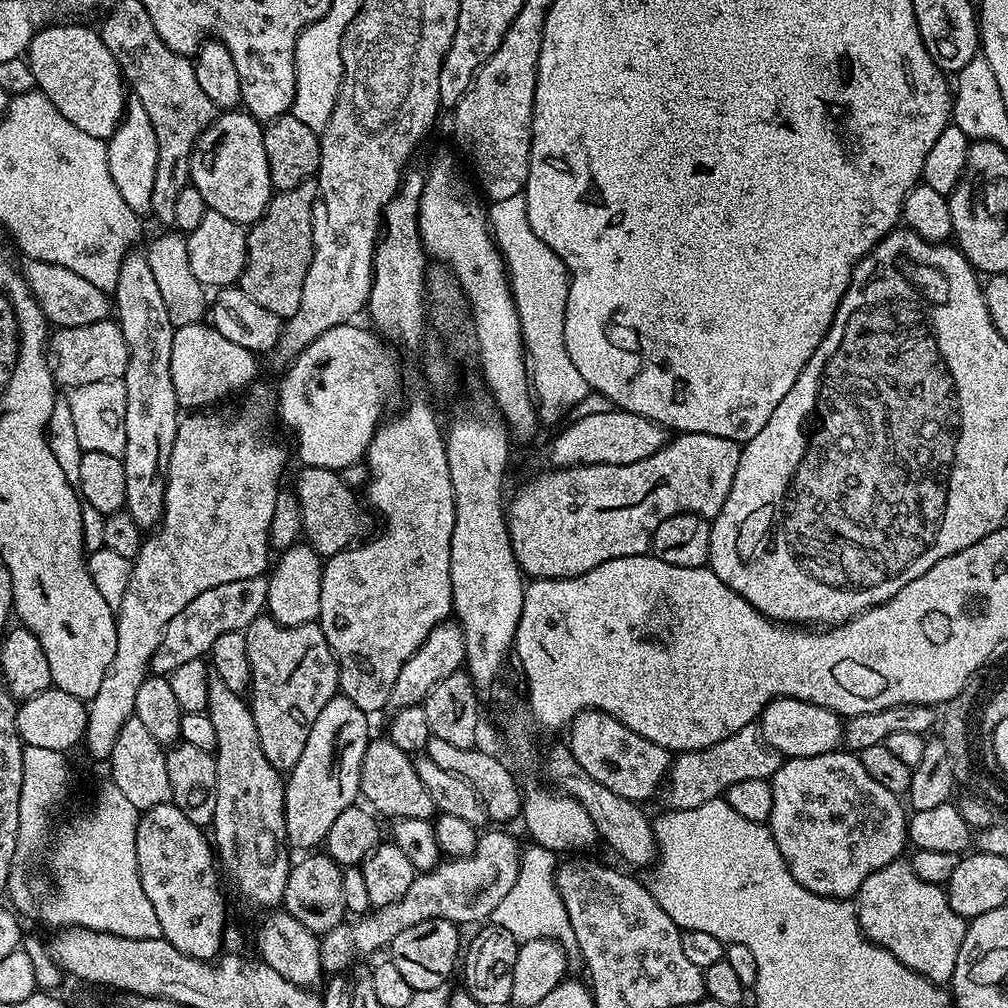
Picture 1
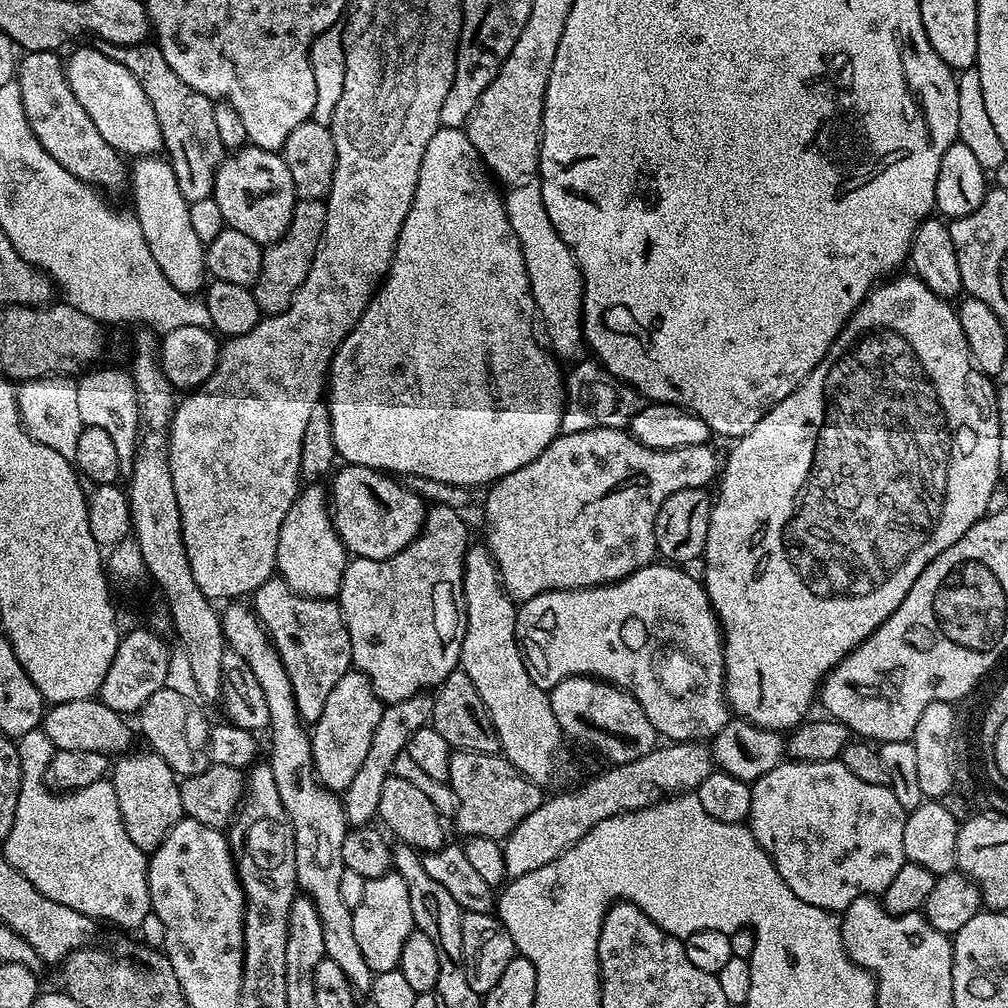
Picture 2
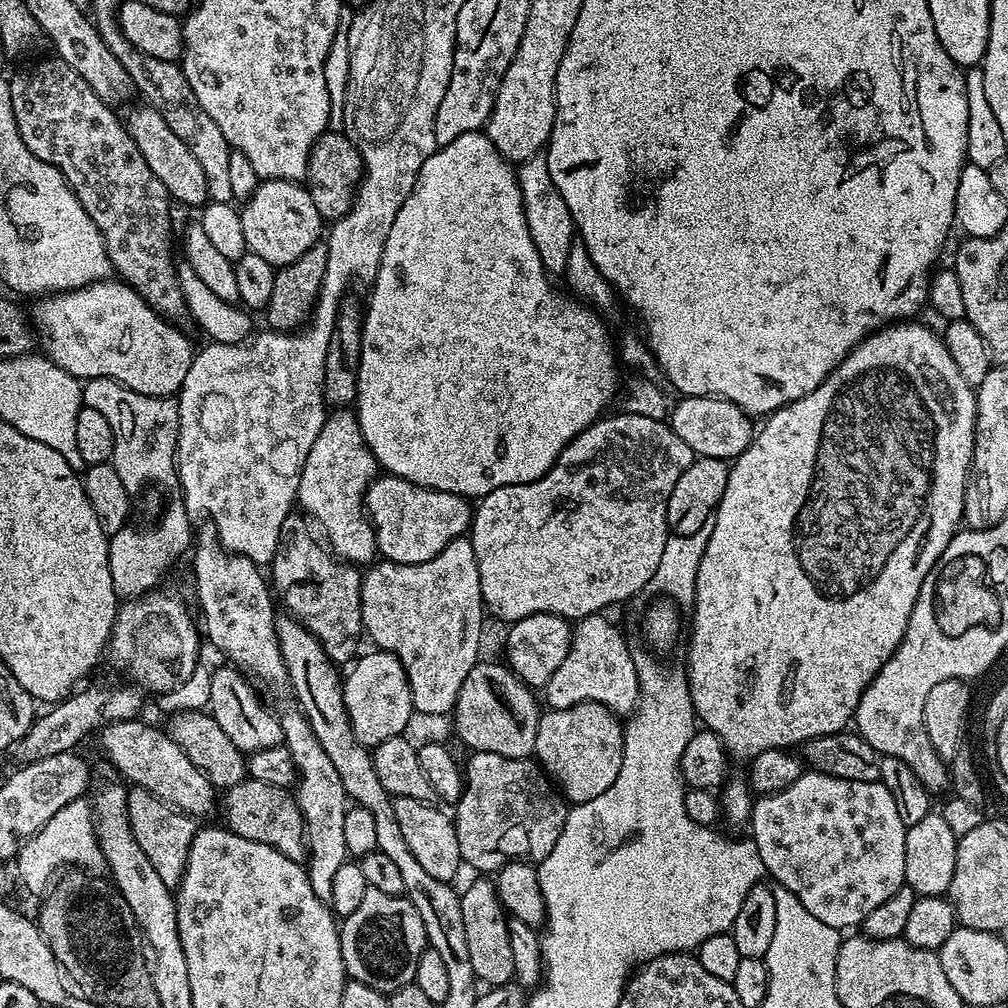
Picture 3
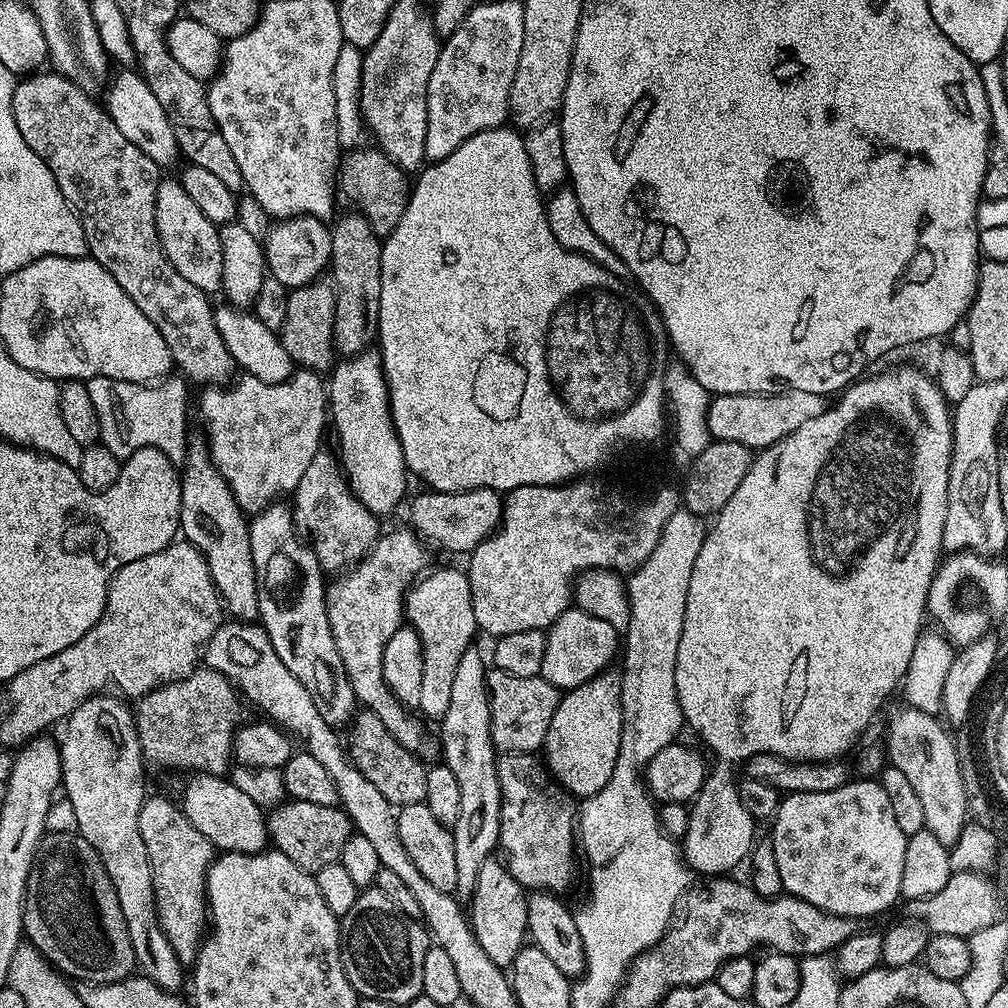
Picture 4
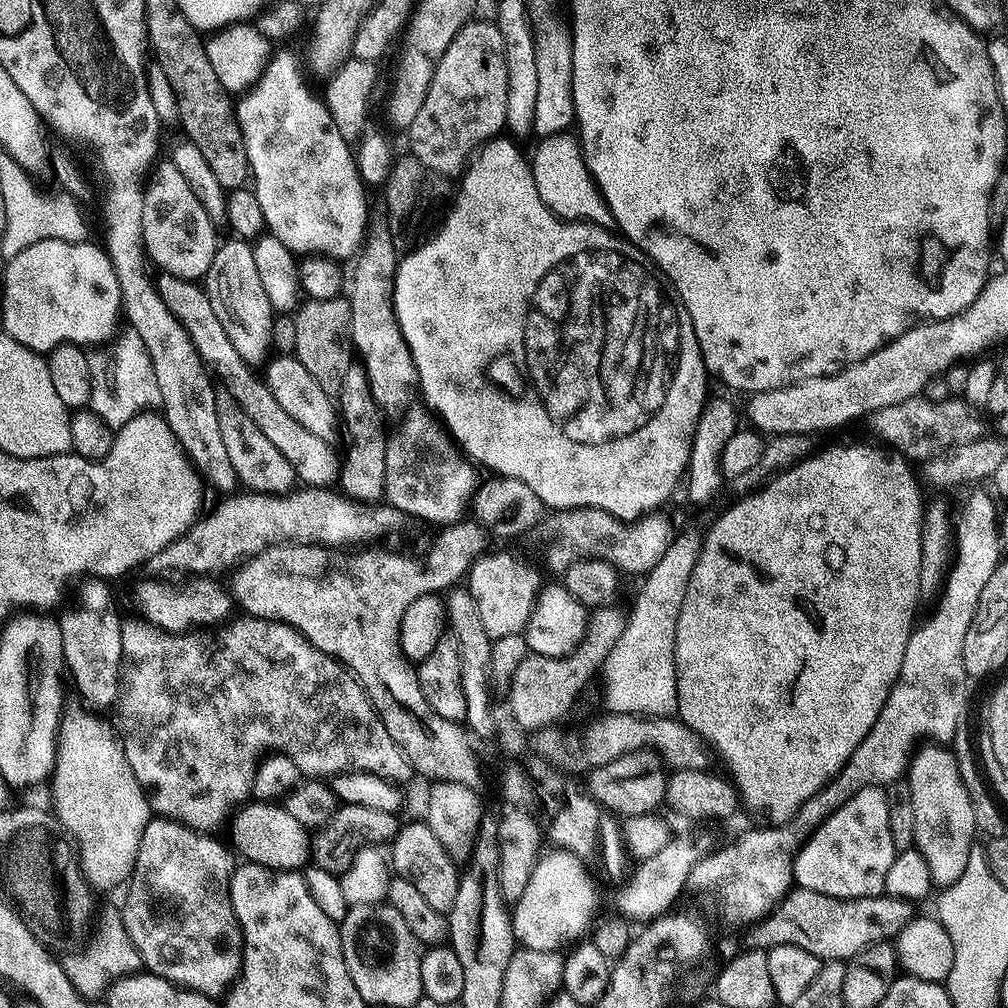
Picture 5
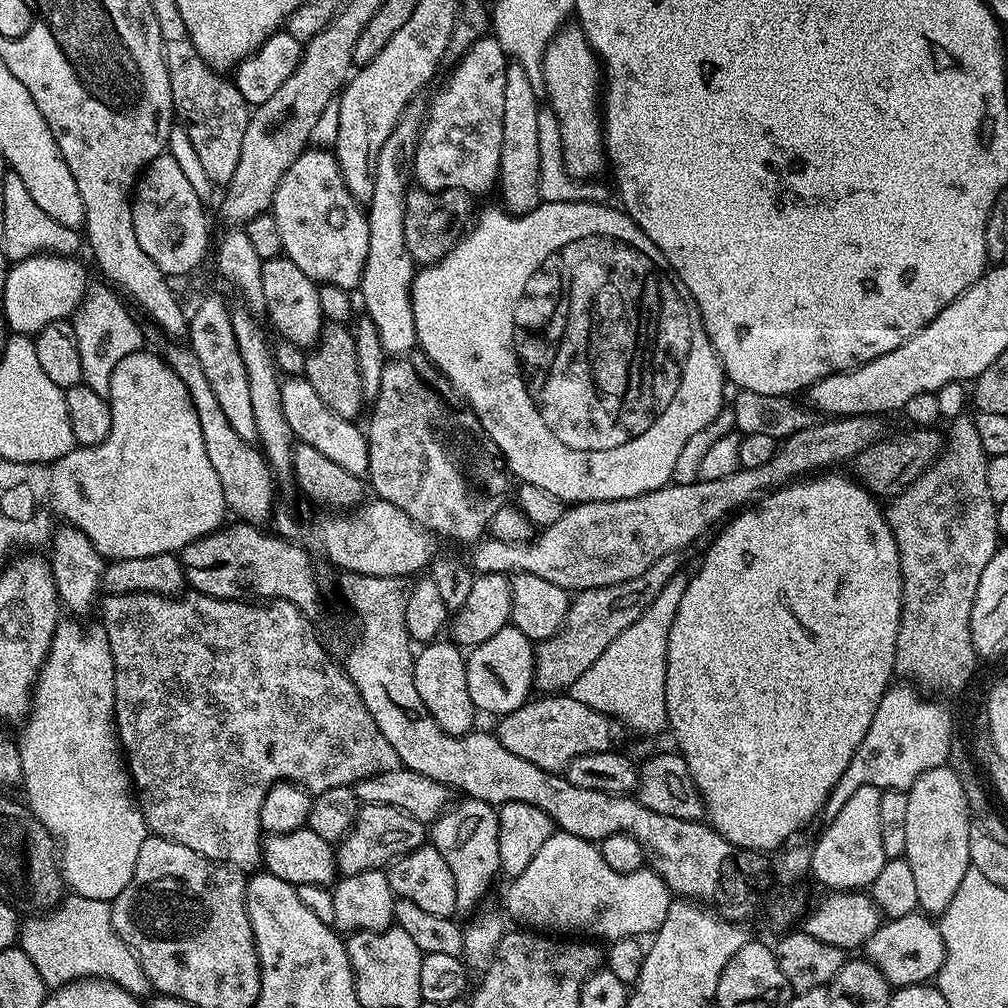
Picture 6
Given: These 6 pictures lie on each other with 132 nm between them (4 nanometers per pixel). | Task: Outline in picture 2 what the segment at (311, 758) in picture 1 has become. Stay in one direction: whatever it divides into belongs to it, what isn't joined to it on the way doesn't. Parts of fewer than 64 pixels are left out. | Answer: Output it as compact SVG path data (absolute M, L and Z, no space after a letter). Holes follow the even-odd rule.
M350 670L342 674L342 678L338 678L334 690L330 690L330 698L326 698L326 706L322 706L322 714L310 728L316 777L324 787L342 794L350 786L350 782L354 782L354 774L358 774L358 766L362 766L366 753L370 751L370 738L374 738L374 730L384 710L385 705L378 698L378 694L374 694L374 686L361 672Z

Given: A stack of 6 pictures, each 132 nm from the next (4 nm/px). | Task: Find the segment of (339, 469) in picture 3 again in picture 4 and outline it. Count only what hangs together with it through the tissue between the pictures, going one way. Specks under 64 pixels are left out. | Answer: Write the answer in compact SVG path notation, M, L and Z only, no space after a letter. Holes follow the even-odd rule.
M365 350L357 356L341 359L331 369L330 377L326 384L326 408L330 413L330 424L336 427L336 448L341 468L348 477L348 485L352 493L378 518L385 518L400 504L404 491L408 488L410 473L402 446L398 442L396 428L392 425L392 413L388 410L388 383L384 377L384 364L380 361L379 351Z

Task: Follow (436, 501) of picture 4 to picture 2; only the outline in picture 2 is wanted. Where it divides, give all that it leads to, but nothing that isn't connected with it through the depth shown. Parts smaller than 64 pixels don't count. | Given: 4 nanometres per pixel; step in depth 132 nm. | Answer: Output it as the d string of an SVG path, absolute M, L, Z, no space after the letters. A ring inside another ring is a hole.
M344 464L335 469L330 483L332 524L353 557L385 560L410 546L424 527L426 503L399 479L377 468Z

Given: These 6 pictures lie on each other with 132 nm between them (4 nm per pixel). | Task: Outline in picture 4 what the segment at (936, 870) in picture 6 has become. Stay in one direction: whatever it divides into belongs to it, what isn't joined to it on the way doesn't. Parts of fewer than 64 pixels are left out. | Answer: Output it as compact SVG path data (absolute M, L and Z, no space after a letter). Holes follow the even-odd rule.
M907 706L899 707L888 716L887 763L902 770L910 786L914 786L918 799L922 802L922 815L926 818L925 829L932 832L938 842L954 845L958 842L958 834L962 832L964 825L969 823L969 817L966 788L963 785L953 733L948 733L949 729L933 713Z

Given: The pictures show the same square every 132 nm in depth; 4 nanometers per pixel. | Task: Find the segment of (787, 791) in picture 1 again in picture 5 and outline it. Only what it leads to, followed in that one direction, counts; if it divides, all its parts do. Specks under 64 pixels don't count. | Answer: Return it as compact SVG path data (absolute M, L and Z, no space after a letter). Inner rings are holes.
M880 786L863 788L850 802L824 819L800 845L792 879L799 887L830 898L853 900L883 896L886 870L890 870L896 853L894 838L890 838L888 792Z

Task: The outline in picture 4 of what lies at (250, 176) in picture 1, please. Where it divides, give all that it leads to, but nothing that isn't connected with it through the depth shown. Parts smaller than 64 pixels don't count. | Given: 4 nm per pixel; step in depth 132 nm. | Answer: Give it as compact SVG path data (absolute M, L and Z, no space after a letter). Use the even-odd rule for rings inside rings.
M316 216L277 219L269 227L262 243L267 271L290 290L306 286L311 280L321 279L332 258L332 228Z

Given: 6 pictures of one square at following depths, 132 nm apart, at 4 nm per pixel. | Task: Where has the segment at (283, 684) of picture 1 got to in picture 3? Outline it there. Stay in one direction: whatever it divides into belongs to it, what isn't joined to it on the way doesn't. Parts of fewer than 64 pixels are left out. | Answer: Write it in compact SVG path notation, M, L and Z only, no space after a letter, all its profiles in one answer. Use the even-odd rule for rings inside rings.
M296 510L289 512L286 522L282 522L280 544L270 565L270 584L282 608L284 603L283 611L316 636L332 663L347 665L357 655L356 639L362 636L364 626L360 609L362 572L357 565L333 555L321 541L320 545L307 523Z

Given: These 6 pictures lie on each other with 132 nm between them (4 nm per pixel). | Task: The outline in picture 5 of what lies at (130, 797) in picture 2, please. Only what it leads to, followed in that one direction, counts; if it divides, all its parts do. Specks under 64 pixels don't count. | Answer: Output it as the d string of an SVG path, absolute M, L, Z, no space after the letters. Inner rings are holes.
M153 818L148 821L146 830L142 830L142 842L138 850L136 865L132 867L132 874L127 881L126 889L128 893L124 896L124 908L122 907L123 928L129 941L140 952L142 965L147 971L153 972L156 976L166 978L172 984L179 984L181 988L192 988L195 992L201 992L213 998L220 998L227 993L228 989L236 982L236 977L240 975L240 963L244 957L244 939L238 918L234 914L234 906L230 902L230 882L234 871L232 856L234 852L220 840L215 840L215 835L206 832L197 832L195 828L181 824L179 820L169 820L167 818Z

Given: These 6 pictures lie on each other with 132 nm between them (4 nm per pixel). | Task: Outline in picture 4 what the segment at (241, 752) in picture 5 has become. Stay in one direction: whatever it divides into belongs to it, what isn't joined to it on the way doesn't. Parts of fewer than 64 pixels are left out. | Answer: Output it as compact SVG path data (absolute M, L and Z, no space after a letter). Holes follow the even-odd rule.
M211 666L197 667L184 679L147 692L134 708L136 733L145 761L153 760L160 768L189 768L187 771L192 774L224 776L234 760L232 737L242 720L240 702L232 681ZM357 711L351 728L350 759L361 774L370 778L370 782L374 782L374 787L381 792L382 798L389 800L393 806L423 804L426 798L428 768L420 761L421 757L401 746L398 738L394 738L394 734L390 734L390 730L382 726L382 718L372 712Z

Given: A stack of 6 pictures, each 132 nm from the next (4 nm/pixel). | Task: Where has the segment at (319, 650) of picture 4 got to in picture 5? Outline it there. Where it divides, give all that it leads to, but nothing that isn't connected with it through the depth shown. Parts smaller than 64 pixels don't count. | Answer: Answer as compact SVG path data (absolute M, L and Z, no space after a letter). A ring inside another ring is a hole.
M221 395L216 402L218 406L218 426L225 443L226 454L234 467L237 481L251 492L260 495L285 495L296 482L293 467L279 453L277 446L267 441L266 434L258 429L257 424L239 408L233 398Z

